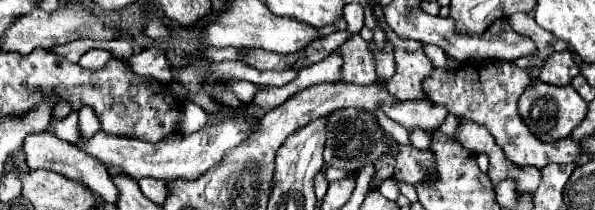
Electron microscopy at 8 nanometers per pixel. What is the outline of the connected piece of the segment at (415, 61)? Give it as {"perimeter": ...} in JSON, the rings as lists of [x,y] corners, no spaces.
{"perimeter":[[[384,29],[384,33],[394,41],[394,53],[398,57],[398,73],[386,83],[386,89],[390,89],[390,93],[400,101],[424,99],[426,91],[422,89],[422,83],[432,75],[434,65],[426,57],[422,43],[394,37],[390,29]]]}

